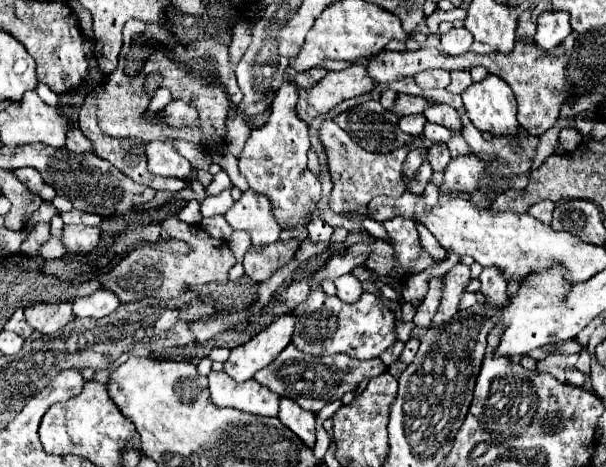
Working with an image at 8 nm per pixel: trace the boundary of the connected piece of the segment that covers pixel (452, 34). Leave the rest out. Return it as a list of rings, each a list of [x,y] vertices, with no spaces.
[[[450,29],[440,39],[442,51],[448,55],[464,55],[472,47],[472,33],[468,29]]]

